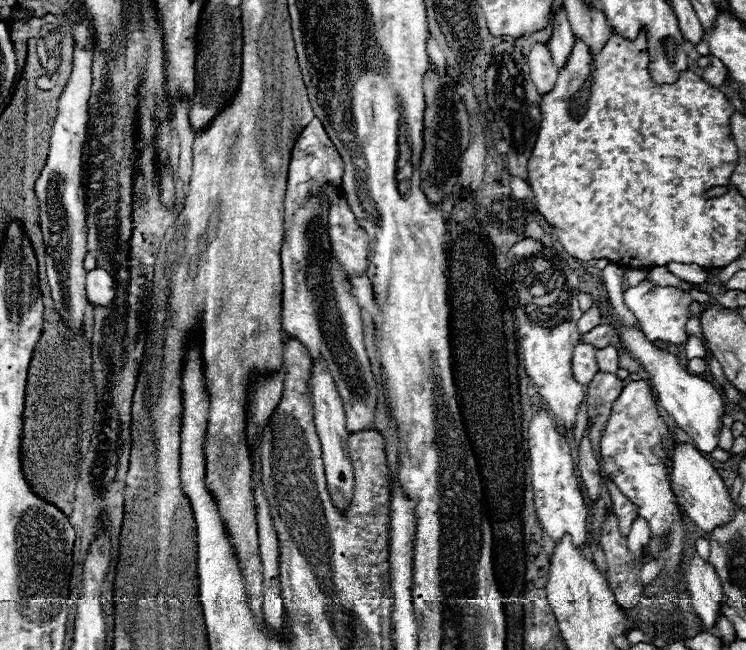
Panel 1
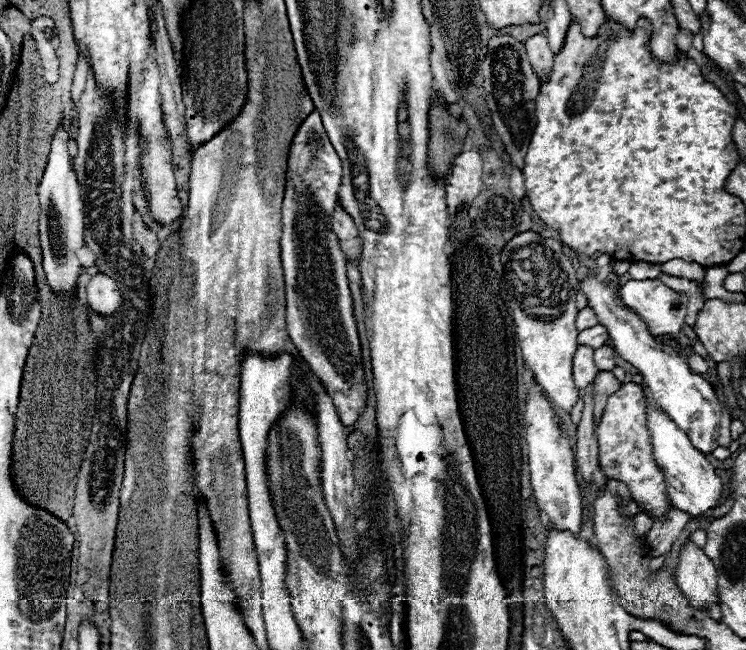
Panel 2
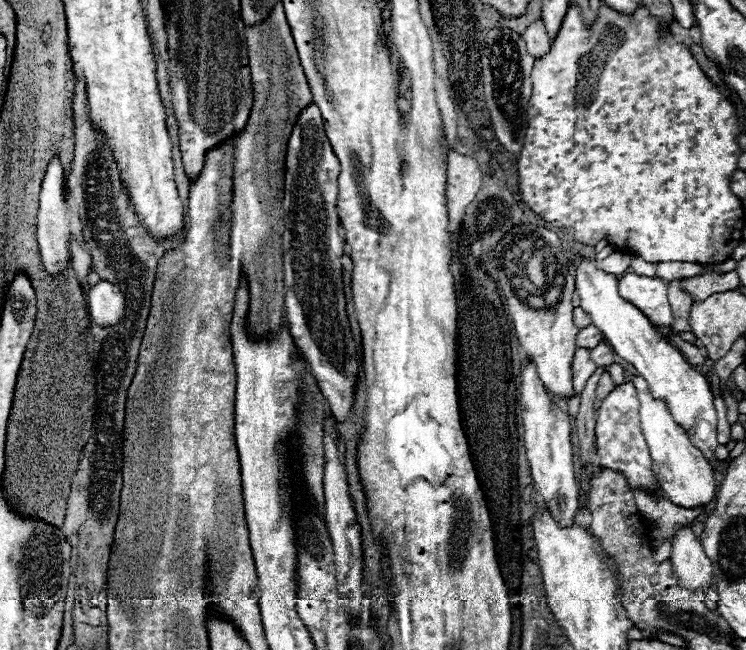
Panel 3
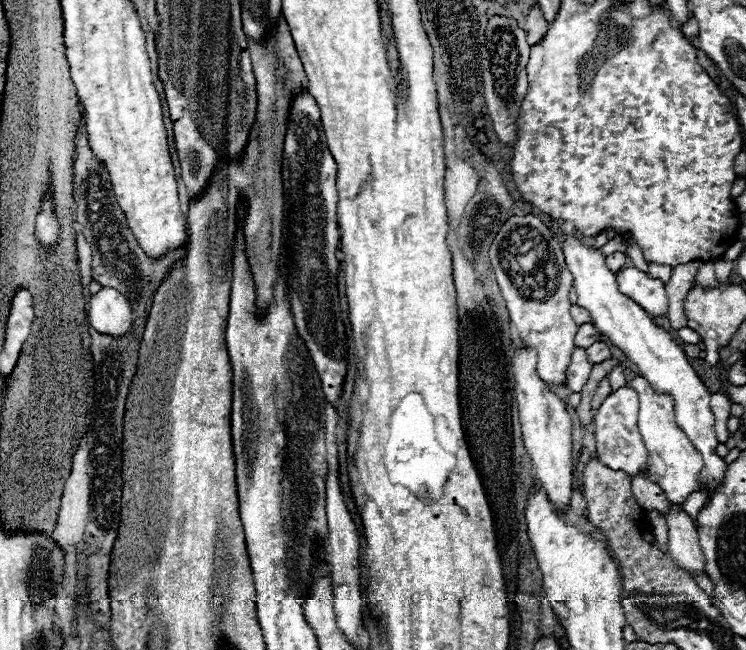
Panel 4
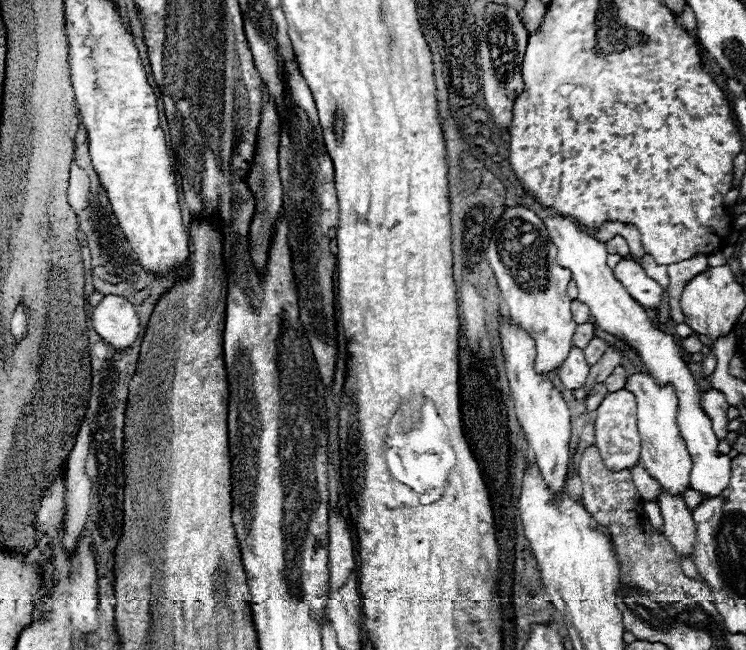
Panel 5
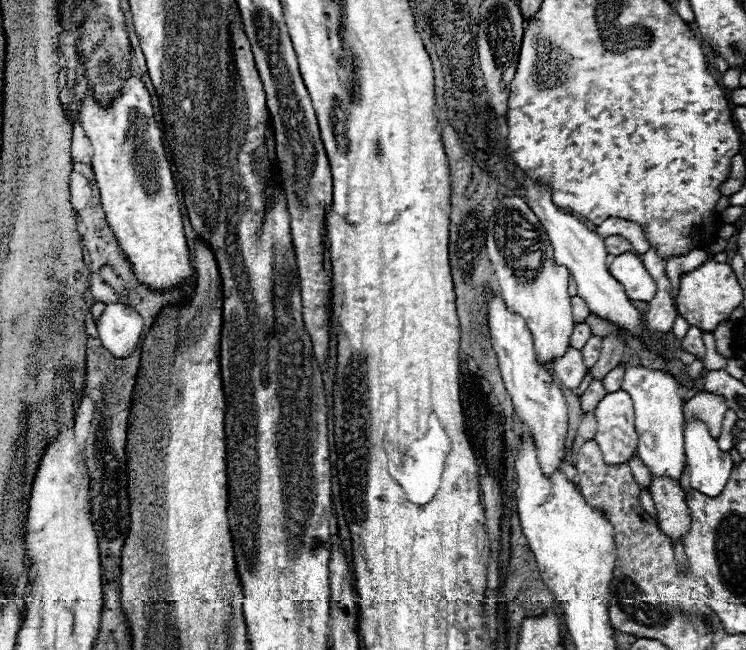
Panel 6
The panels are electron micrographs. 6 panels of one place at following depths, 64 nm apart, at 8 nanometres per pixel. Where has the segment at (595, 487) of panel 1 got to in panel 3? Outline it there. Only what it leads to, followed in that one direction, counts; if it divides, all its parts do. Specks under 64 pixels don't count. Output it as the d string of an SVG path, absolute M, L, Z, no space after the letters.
M598 366L596 372L588 378L580 398L580 410L578 410L578 416L576 416L576 428L578 428L578 438L580 438L580 458L582 458L582 466L590 460L590 452L588 452L588 446L590 442L594 442L594 426L596 426L596 414L594 414L594 392L596 392L596 386L598 386L598 380L600 376L606 372L608 368L606 366Z

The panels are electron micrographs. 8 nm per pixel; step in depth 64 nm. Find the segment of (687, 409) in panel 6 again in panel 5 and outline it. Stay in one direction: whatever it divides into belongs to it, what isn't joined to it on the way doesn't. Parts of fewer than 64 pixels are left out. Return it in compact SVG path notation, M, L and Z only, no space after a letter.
M710 390L710 392L702 392L700 394L700 406L704 410L704 414L710 418L712 422L712 430L716 434L718 440L726 438L728 434L728 420L726 420L726 412L730 408L730 404L726 402L726 396L718 390Z

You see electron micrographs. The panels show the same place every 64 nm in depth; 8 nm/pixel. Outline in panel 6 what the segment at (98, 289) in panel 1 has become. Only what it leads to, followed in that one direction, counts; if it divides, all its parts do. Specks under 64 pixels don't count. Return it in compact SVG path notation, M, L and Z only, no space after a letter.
M108 304L100 322L98 334L104 348L116 358L128 358L142 340L142 316L128 304Z

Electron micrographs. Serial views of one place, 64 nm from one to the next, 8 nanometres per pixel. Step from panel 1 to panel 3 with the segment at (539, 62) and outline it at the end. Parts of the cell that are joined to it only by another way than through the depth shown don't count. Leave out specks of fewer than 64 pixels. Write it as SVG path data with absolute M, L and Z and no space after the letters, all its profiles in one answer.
M538 18L536 22L532 22L526 30L524 30L524 40L526 40L526 48L530 50L532 56L542 56L546 54L548 46L550 46L550 38L548 32L544 28L544 22Z

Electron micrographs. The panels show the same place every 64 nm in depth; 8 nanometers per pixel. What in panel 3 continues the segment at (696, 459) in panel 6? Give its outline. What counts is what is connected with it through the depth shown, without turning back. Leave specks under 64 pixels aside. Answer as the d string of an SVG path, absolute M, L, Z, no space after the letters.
M574 254L574 278L576 278L576 292L580 296L580 308L584 308L592 324L598 326L598 330L606 336L612 350L628 360L640 376L648 382L648 388L654 398L662 398L668 402L668 408L674 416L674 422L682 426L694 446L702 450L704 458L716 466L714 450L718 446L716 440L716 424L718 416L714 410L714 394L706 382L706 378L696 372L684 354L674 348L654 326L652 322L630 302L626 302L618 294L618 282L614 274L604 272L596 266L596 260L586 258L582 254Z

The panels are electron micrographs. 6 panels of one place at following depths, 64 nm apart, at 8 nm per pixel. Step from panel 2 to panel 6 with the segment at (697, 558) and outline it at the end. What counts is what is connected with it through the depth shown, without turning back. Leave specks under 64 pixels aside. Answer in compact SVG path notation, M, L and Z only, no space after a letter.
M652 476L650 482L650 494L658 512L658 526L660 530L674 538L680 538L686 534L690 526L690 512L684 500L684 488L680 482L666 478L666 476Z

